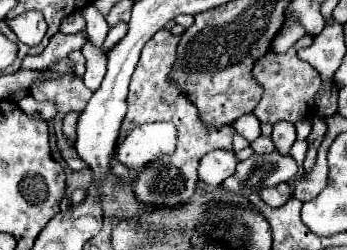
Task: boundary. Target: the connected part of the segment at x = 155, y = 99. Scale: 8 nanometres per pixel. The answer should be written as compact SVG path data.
M167 29L157 31L147 41L147 45L143 47L141 59L137 63L137 69L131 77L129 97L127 97L129 111L123 119L123 133L131 131L133 127L139 127L141 123L171 121L173 125L177 125L175 153L155 159L149 167L145 167L145 171L129 171L127 167L121 167L121 163L117 163L117 157L113 157L113 161L111 161L111 173L125 185L131 185L137 201L141 201L145 205L157 205L159 209L165 209L165 211L177 211L189 203L189 199L193 197L193 193L197 189L197 181L199 181L197 179L199 161L203 159L205 153L209 153L213 149L231 149L231 137L235 133L235 129L231 125L223 125L219 129L205 131L205 127L201 125L201 121L197 117L197 107L189 99L185 99L185 95L177 87L173 87L167 81L167 75L175 63L177 43L179 43L179 37L171 35Z

